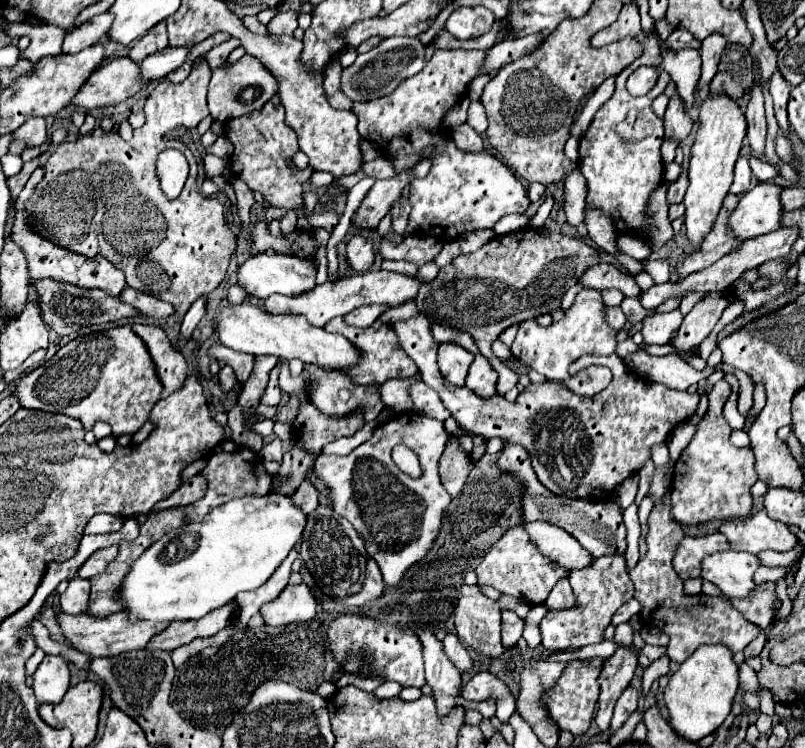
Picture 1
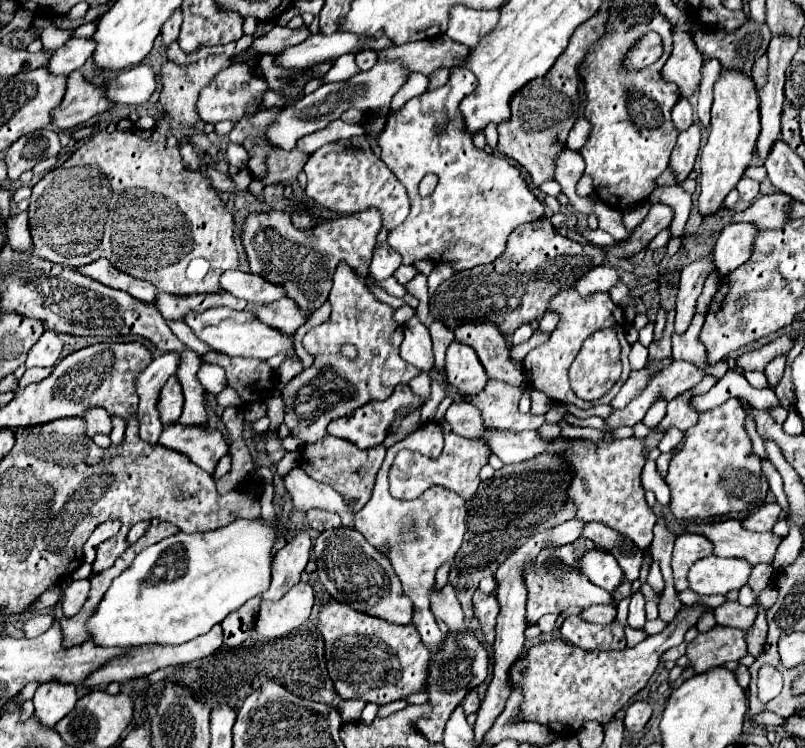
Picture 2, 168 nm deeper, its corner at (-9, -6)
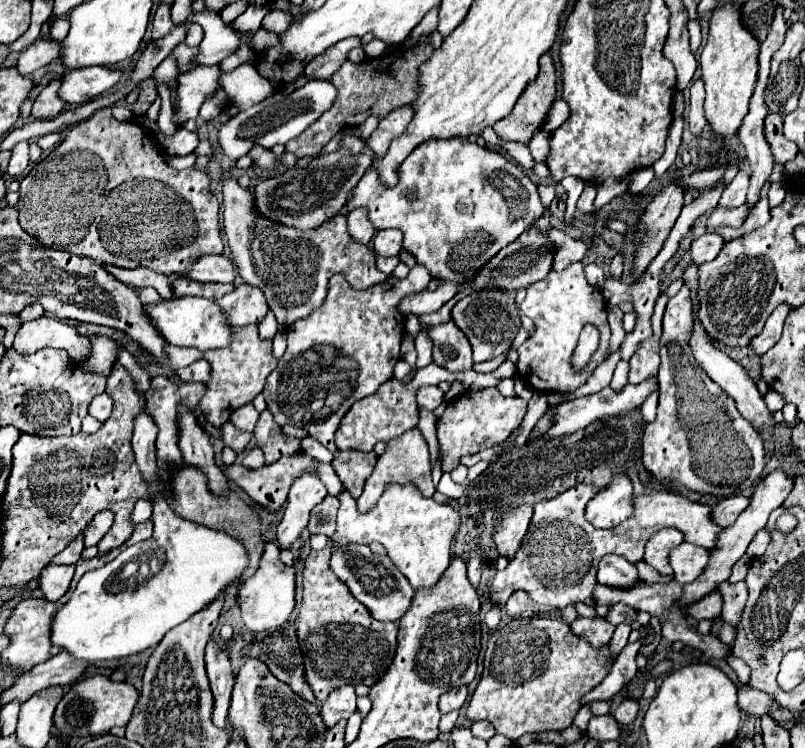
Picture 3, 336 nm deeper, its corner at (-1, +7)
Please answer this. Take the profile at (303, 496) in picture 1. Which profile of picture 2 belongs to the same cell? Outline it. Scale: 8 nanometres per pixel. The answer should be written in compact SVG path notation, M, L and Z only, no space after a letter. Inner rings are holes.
M309 510L307 512L307 522L313 530L325 532L333 528L341 528L341 518L335 512L323 512L323 510Z

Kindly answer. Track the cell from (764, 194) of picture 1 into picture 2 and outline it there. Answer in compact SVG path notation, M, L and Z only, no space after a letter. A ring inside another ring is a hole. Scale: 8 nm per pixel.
M729 224L723 228L715 244L715 266L719 270L719 276L727 276L745 264L745 260L749 260L755 234L757 228L751 224Z

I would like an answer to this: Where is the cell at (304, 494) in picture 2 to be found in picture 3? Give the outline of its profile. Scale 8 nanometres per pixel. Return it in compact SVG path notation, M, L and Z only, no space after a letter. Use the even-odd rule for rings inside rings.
M389 485L379 503L367 513L357 511L355 499L349 495L349 491L341 491L339 501L341 507L337 513L337 531L333 535L335 543L381 543L387 549L389 559L409 579L415 591L431 587L437 583L437 579L441 579L445 567L449 567L449 543L459 529L461 513L453 511L449 505L437 503L435 499L423 497L413 485Z

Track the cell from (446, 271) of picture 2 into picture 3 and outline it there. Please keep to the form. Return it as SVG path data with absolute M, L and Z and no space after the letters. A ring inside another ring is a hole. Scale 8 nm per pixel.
M415 265L405 279L397 279L393 275L387 277L387 281L373 285L371 289L357 291L349 285L345 275L333 275L329 279L329 293L321 307L317 307L307 319L295 321L287 329L287 351L281 357L277 369L267 377L267 385L263 389L265 401L269 411L273 413L275 421L279 425L295 425L305 429L313 439L317 439L321 445L325 445L329 451L337 451L333 433L343 419L343 415L351 409L351 405L363 397L373 395L381 383L389 381L393 377L393 367L401 359L399 345L401 337L405 333L403 327L403 315L397 311L397 303L413 293L423 291L427 283L431 281L431 275L425 265Z

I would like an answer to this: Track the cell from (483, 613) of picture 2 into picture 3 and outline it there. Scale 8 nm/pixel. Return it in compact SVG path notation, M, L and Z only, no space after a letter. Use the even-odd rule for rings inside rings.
M577 485L557 495L555 499L535 505L529 533L525 535L513 563L495 573L489 593L491 605L503 607L517 589L523 589L529 591L531 599L539 605L567 607L575 603L585 603L593 607L593 585L597 583L597 565L603 555L615 553L631 563L637 563L643 559L643 549L651 535L665 527L675 527L683 531L685 541L705 549L713 549L717 543L717 535L721 535L721 527L713 523L711 505L693 503L679 493L657 489L647 489L639 497L633 495L635 513L623 523L623 527L613 527L605 531L595 529L591 523L585 521L583 511L587 501L595 497L597 491L599 489L591 485Z

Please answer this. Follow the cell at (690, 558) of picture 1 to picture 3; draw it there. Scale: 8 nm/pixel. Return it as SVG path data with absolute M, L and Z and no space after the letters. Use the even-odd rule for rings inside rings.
M673 527L655 533L645 545L645 555L643 555L645 563L655 567L661 575L673 575L673 569L669 567L669 551L681 545L683 541L685 541L685 535L681 535L681 531Z

